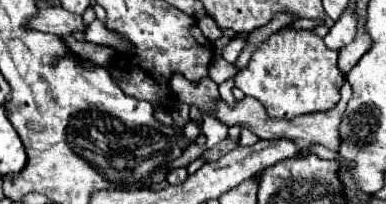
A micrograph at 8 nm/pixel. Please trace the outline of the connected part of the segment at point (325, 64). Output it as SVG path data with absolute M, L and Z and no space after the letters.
M282 29L272 33L262 47L252 55L246 69L236 75L236 87L258 99L268 117L274 119L294 119L298 115L320 113L334 107L340 99L340 87L344 77L336 67L338 53L328 49L322 37L308 29Z

